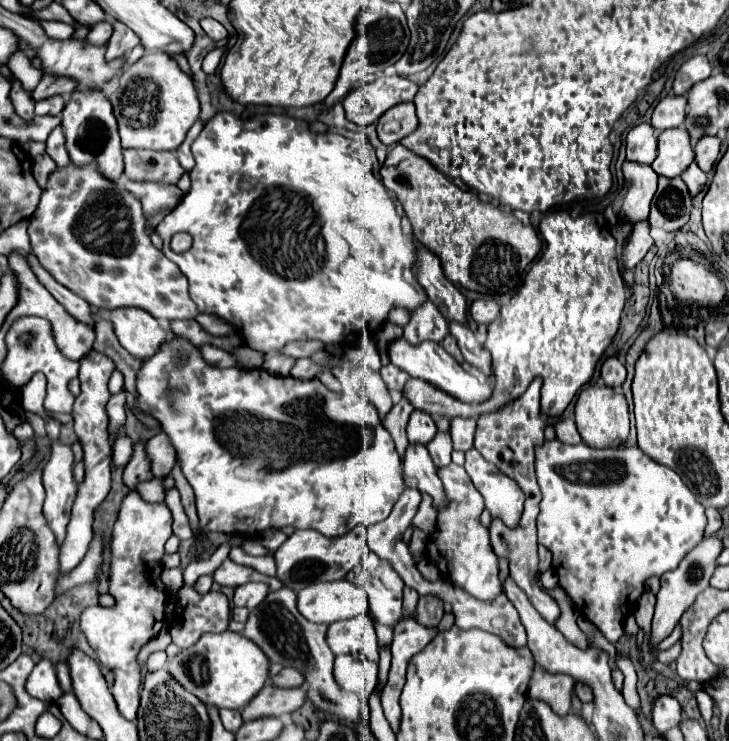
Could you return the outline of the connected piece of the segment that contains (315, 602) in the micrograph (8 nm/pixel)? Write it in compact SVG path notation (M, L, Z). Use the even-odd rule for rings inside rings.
M336 580L302 588L298 592L298 610L310 622L332 624L368 612L368 600L360 586L348 580Z

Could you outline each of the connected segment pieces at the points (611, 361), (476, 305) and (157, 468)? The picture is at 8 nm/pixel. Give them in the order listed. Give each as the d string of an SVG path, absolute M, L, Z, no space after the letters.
M614 356L604 360L600 372L602 372L602 378L604 378L606 386L610 386L610 388L616 388L616 386L620 386L626 380L624 364L618 358L614 358Z
M476 300L470 306L470 316L474 318L476 324L490 324L498 316L500 308L492 300Z
M164 432L156 434L154 438L148 440L146 444L148 457L152 458L152 470L154 476L166 476L170 474L174 462L176 462L176 452L172 448L172 444L168 444L168 436L164 436Z

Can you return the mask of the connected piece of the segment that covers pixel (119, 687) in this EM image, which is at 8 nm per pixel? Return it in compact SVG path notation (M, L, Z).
M128 492L122 500L114 534L110 542L110 594L116 600L114 608L88 606L80 616L80 628L94 648L98 662L114 672L112 696L120 714L136 722L140 706L140 666L136 662L138 650L152 640L164 626L164 602L168 598L160 582L164 544L172 536L172 514L166 504L150 504L138 492Z

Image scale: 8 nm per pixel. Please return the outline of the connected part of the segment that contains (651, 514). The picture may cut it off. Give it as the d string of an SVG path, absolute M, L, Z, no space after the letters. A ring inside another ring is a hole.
M546 440L540 448L536 448L536 476L542 490L542 502L540 502L540 514L538 514L538 544L546 546L552 552L552 568L560 580L560 586L570 596L574 610L586 620L590 620L610 644L616 644L620 636L624 634L624 628L622 628L624 618L636 610L636 604L640 596L644 594L646 580L652 576L662 576L664 572L676 570L680 560L684 560L684 556L692 548L696 548L696 544L700 544L700 540L704 538L704 528L708 522L704 514L704 506L694 498L690 488L682 482L682 478L674 470L654 462L640 448L600 448L598 450L586 444L570 446L570 444L560 444L558 440L552 440L552 442Z

